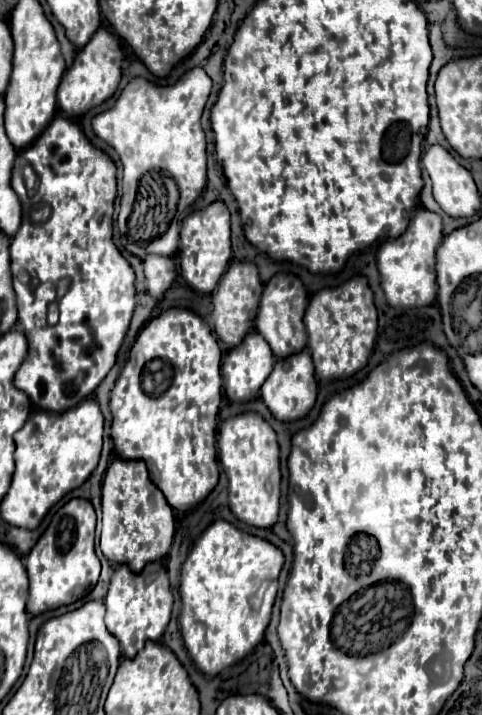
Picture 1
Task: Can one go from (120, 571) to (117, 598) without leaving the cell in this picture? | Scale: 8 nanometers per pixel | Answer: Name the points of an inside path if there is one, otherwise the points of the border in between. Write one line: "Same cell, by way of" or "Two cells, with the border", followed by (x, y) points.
Same cell, by way of (113, 586)

